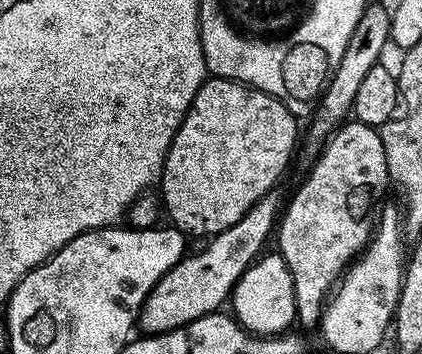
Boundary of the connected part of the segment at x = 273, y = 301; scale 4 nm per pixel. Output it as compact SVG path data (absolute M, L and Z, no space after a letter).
M280 253L263 254L244 272L234 286L232 304L233 318L251 335L273 337L291 330L296 323L296 297L292 285L292 273Z

